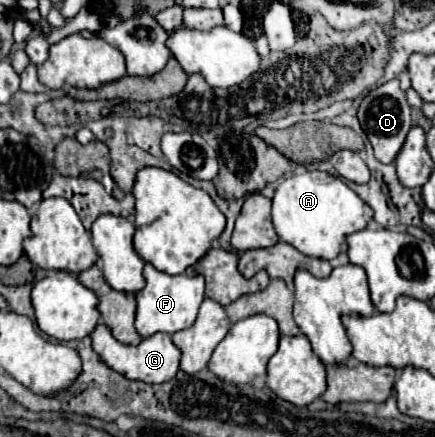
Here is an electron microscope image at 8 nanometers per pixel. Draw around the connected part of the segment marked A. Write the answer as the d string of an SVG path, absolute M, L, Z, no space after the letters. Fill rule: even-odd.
M307 170L285 176L277 182L273 196L273 226L277 236L301 254L333 260L349 250L347 236L365 230L373 218L371 206L351 190L343 178L321 170Z

